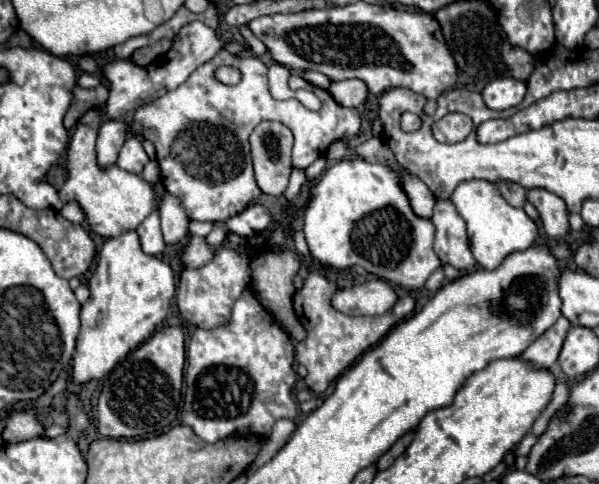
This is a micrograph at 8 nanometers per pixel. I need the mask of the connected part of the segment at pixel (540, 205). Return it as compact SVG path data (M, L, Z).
M530 188L526 196L536 206L536 210L542 212L544 230L552 240L568 234L568 208L560 196L544 188Z

